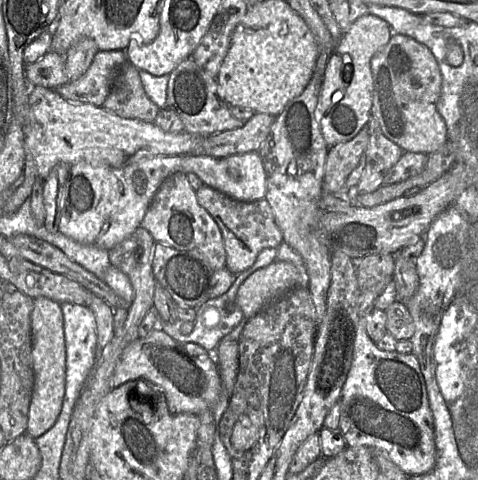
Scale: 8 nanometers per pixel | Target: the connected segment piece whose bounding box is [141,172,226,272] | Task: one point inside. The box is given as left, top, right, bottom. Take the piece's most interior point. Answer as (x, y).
(175, 218)

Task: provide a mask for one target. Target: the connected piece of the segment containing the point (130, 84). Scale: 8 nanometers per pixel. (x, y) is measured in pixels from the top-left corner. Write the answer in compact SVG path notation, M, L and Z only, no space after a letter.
M126 62L117 73L103 107L122 118L154 122L160 108L145 92L139 71Z

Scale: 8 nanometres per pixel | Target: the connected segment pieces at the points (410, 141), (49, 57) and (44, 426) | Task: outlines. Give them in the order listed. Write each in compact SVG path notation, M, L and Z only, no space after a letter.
M394 33L390 41L371 59L371 70L374 81L372 116L378 120L384 135L392 142L400 146L404 152L422 152L430 154L441 149L448 140L446 123L438 111L438 100L442 89L442 74L437 60L431 50L425 45L419 43L414 38L403 34Z
M48 51L35 63L25 65L25 76L31 87L56 89L69 81L65 73L65 56Z
M45 297L35 298L31 312L31 332L35 383L30 403L27 434L36 439L55 425L65 396L66 346L61 304Z

